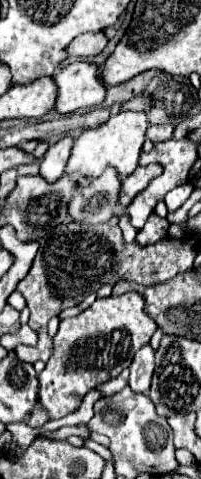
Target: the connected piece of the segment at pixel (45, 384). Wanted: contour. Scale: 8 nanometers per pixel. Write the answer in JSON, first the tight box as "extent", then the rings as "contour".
{"extent":[39,292,157,420],"contour":[[[127,292],[117,298],[97,298],[79,316],[61,320],[59,332],[53,338],[53,354],[47,368],[39,374],[39,404],[47,410],[49,420],[71,414],[71,398],[83,400],[89,390],[129,368],[135,352],[157,330],[157,324],[145,314],[143,306],[145,300],[139,292]]]}

